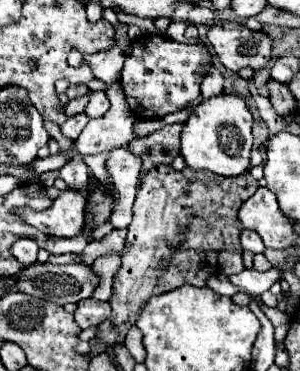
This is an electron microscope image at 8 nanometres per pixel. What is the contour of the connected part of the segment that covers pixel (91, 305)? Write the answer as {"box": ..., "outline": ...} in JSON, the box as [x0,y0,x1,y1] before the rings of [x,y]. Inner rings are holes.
{"box":[74,298,112,328],"outline":[[[86,298],[86,300],[78,302],[74,318],[80,328],[88,328],[88,326],[98,326],[100,322],[104,322],[108,318],[108,314],[112,314],[112,306],[108,302],[100,302],[96,298]]]}

